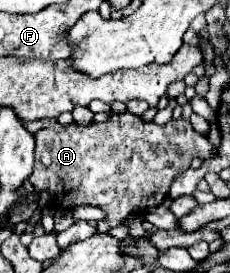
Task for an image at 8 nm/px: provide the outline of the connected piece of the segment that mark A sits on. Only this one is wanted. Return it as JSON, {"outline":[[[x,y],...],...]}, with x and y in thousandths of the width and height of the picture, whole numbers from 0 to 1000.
{"outline":[[[578,414],[491,421],[457,451],[291,465],[239,451],[152,495],[152,619],[126,648],[152,700],[213,700],[248,722],[257,766],[309,773],[335,751],[439,758],[483,832],[526,824],[561,788],[630,788],[726,722],[743,663],[822,619],[830,582],[900,582],[926,538],[857,487],[822,443],[735,443],[726,458],[630,451]]]}

